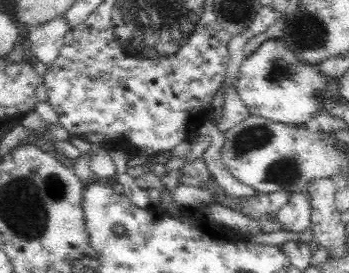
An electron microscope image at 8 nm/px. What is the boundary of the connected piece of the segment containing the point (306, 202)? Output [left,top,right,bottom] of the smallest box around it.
[272,192,310,233]

